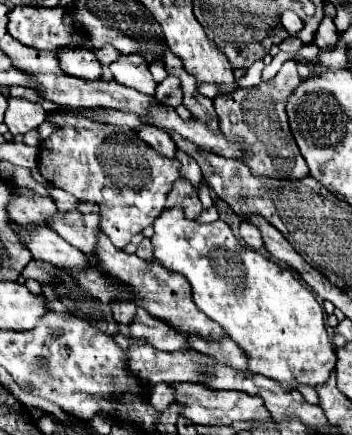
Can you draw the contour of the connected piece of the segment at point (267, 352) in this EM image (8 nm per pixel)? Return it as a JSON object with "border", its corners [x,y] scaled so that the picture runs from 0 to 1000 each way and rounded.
{"border":[[[517,478],[466,483],[438,510],[438,543],[426,552],[438,566],[432,575],[443,602],[460,607],[477,625],[517,630],[540,648],[557,703],[597,736],[619,740],[648,777],[682,795],[705,823],[705,851],[716,860],[795,878],[813,901],[830,901],[852,887],[898,892],[932,874],[955,846],[955,805],[926,759],[915,703],[813,611],[795,611],[744,584],[693,570],[693,561],[659,538],[659,524],[642,510],[614,506],[602,515],[563,515],[551,506],[528,506]]]}

